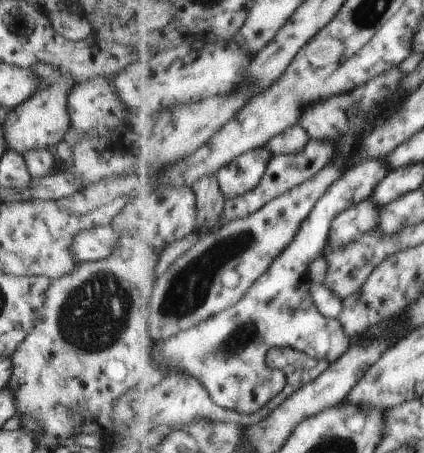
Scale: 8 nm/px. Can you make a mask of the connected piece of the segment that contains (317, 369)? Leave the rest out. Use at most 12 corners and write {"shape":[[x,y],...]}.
{"shape":[[291,347],[272,348],[266,361],[287,375],[285,390],[263,408],[265,419],[329,365]]}

